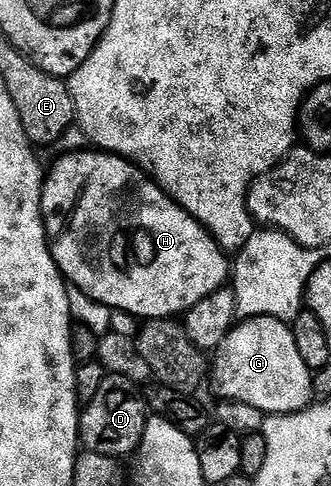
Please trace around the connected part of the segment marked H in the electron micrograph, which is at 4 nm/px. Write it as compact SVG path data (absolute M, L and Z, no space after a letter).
M90 151L91 153L71 153L61 158L46 174L42 189L42 215L46 227L47 238L50 241L52 260L58 265L64 281L68 285L81 287L85 295L97 299L97 303L105 303L114 309L128 312L138 319L175 319L180 315L190 313L192 307L201 303L209 295L224 288L229 281L229 257L220 249L218 241L211 236L211 232L199 222L192 213L186 213L153 179L149 179L139 166L135 166L123 157L117 157L106 151Z

